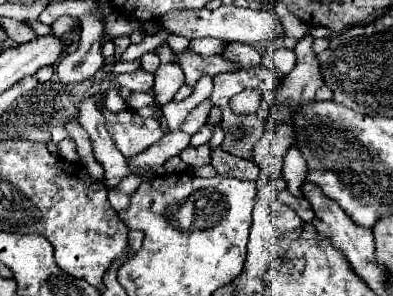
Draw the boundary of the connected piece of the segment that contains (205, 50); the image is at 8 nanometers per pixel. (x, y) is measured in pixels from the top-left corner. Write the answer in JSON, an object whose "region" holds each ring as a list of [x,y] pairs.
{"region":[[[202,38],[202,40],[192,40],[188,50],[196,52],[196,54],[222,54],[224,52],[224,42],[222,40],[210,40],[210,38]]]}

